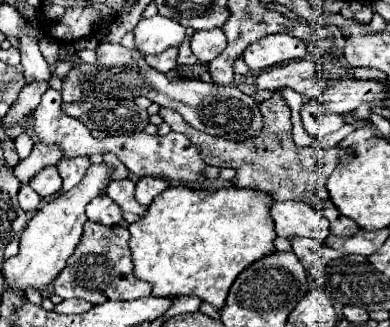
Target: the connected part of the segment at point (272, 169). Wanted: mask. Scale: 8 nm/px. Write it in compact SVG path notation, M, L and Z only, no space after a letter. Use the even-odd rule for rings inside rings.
M274 92L270 100L264 100L260 104L260 112L264 116L264 128L260 130L260 140L258 142L228 142L224 138L214 138L206 132L200 132L192 126L188 126L180 114L176 114L176 110L170 108L160 108L160 116L164 118L166 124L170 124L170 128L174 132L182 132L186 134L192 144L198 148L202 160L208 166L218 166L218 168L236 168L236 176L234 176L234 184L240 188L250 188L250 190L258 190L268 194L272 200L302 200L308 202L314 210L318 210L322 216L326 216L326 220L330 222L330 232L336 236L352 236L358 232L356 224L352 224L352 220L348 220L346 216L336 214L336 206L332 204L326 190L326 182L328 176L332 174L332 170L336 168L338 162L338 148L332 148L328 152L320 152L312 146L308 148L300 148L292 142L292 122L290 122L290 108L286 104L286 100Z

